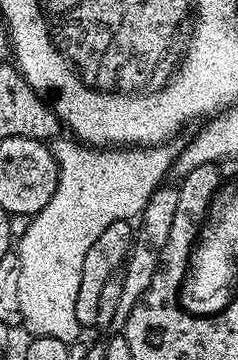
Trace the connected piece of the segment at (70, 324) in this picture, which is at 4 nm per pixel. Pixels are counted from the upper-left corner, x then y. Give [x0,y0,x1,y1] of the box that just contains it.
[18,135,182,343]

